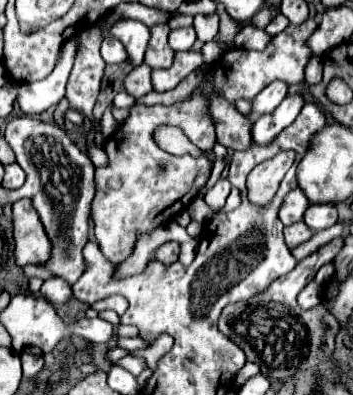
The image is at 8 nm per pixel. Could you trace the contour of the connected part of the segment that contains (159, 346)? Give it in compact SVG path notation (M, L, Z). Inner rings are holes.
M167 334L160 335L155 343L149 347L149 367L154 371L157 363L173 346L174 339Z

